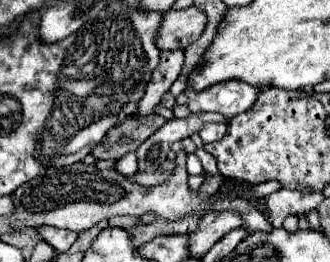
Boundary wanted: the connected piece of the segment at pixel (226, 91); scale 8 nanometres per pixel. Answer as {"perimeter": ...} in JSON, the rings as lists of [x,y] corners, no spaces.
{"perimeter":[[[226,80],[222,84],[204,88],[202,92],[194,92],[194,88],[184,90],[190,112],[220,112],[226,116],[226,120],[250,110],[260,92],[262,88],[242,84],[242,80]]]}

